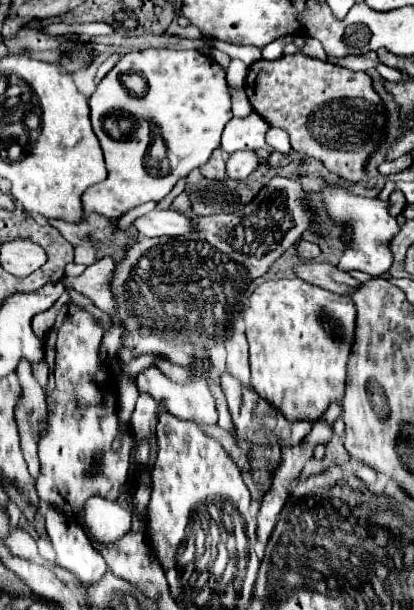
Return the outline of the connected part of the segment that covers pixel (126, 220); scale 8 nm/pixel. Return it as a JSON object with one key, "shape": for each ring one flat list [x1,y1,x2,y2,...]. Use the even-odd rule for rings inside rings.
{"shape":[[152,201,152,203,146,203,146,205,142,205,142,207,136,207,136,209,128,211,126,215,122,215,122,217,118,219,118,229,130,227,130,225,132,225,132,219,136,219,136,217,140,217,140,215,144,215,144,213,148,213,148,211,152,211,152,209,156,209,156,207,158,207,158,203]]}

